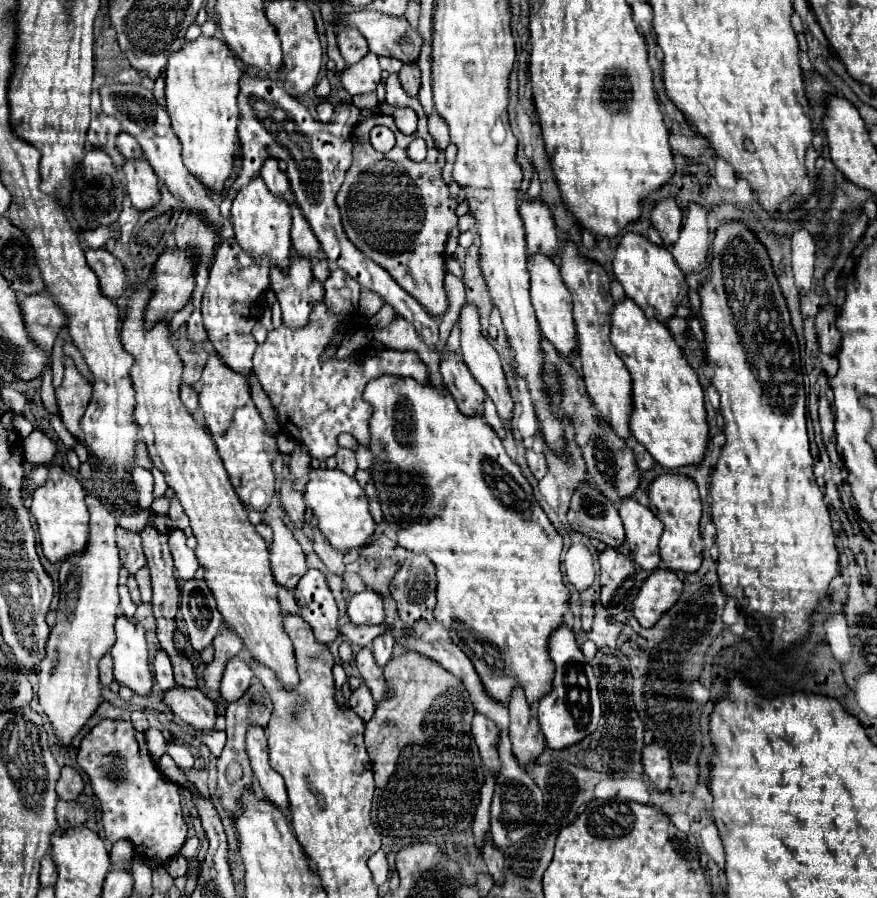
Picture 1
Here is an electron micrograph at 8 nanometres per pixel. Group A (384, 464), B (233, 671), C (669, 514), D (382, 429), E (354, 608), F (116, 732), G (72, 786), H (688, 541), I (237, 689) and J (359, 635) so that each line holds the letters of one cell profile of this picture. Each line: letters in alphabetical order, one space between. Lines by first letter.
A D
B I
C H
E
F
G
J

